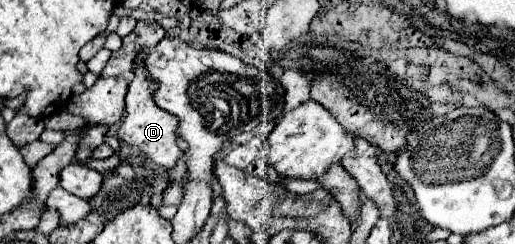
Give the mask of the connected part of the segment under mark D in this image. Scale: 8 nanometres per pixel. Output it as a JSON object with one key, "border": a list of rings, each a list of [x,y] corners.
{"border":[[[140,49],[138,55],[140,57],[136,57],[136,61],[134,61],[134,81],[130,83],[128,95],[126,95],[126,117],[122,119],[122,127],[118,129],[118,139],[120,139],[120,143],[128,145],[134,153],[140,151],[142,159],[148,157],[150,161],[154,161],[156,165],[164,167],[170,173],[172,185],[164,191],[162,203],[164,205],[178,205],[180,199],[182,199],[182,185],[184,185],[184,181],[176,179],[178,177],[176,175],[176,167],[178,167],[178,163],[184,161],[184,149],[180,147],[178,135],[174,133],[178,121],[174,121],[174,117],[170,117],[170,113],[162,111],[154,103],[154,91],[158,89],[158,85],[152,81],[150,73],[146,71],[146,65],[144,65],[146,51]]]}

